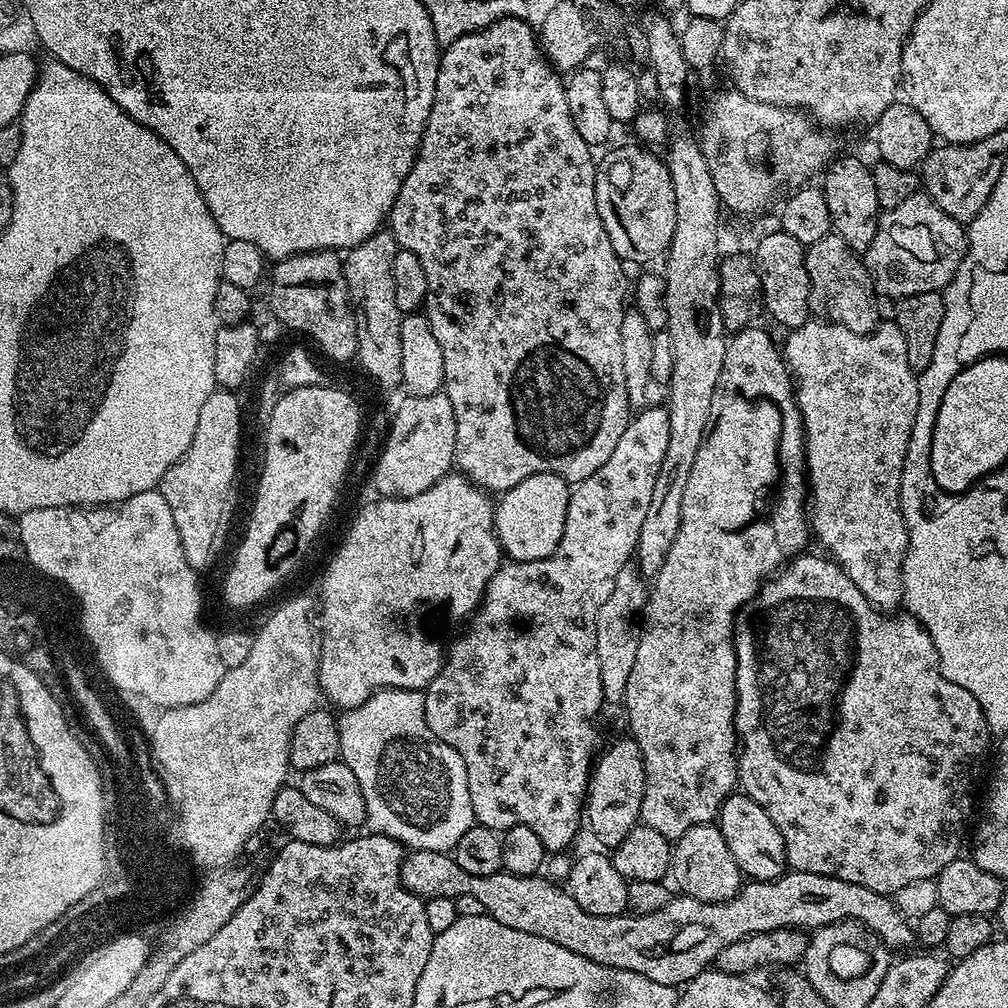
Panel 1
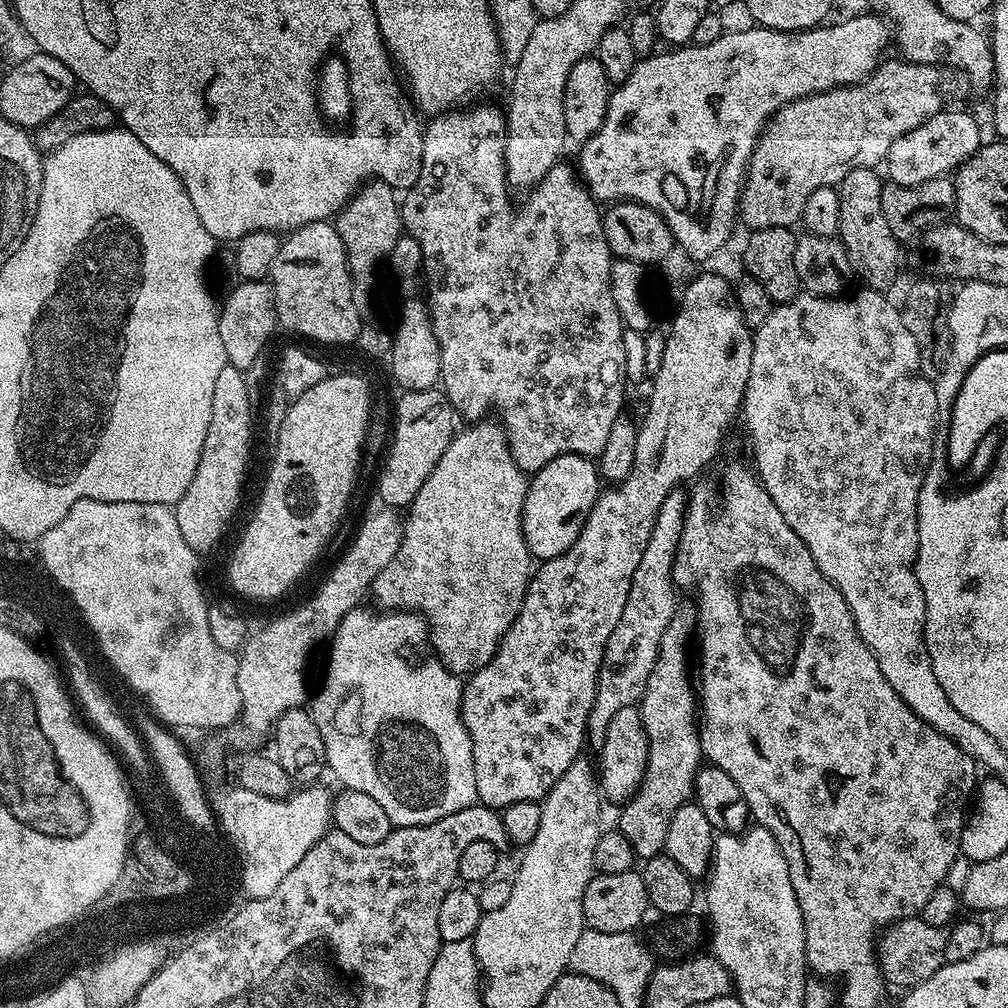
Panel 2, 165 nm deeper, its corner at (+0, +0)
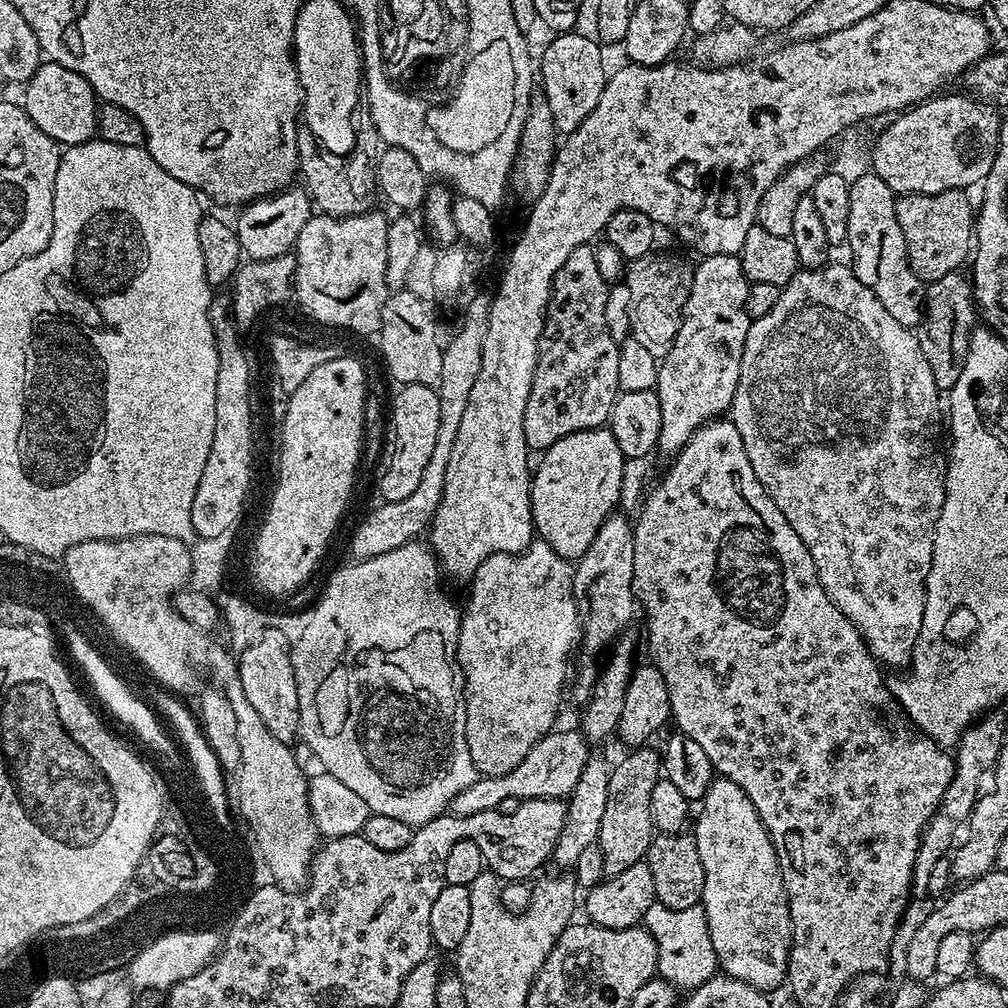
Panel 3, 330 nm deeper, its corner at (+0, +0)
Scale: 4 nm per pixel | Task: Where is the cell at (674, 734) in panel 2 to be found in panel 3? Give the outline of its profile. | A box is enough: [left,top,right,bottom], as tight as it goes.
[598,746,662,877]

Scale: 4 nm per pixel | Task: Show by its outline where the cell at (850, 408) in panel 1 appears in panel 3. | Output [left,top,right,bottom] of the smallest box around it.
[730,262,948,668]

